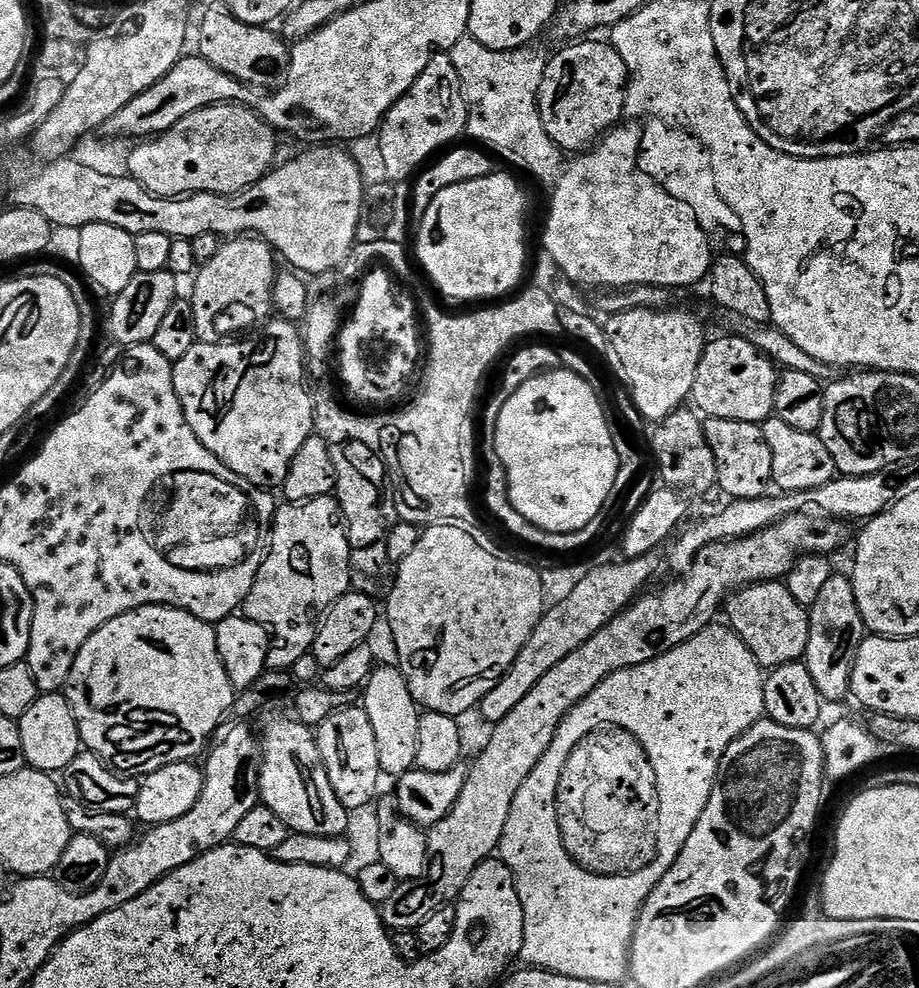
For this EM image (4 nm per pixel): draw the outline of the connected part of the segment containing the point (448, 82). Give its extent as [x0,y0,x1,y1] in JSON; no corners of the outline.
[378,54,468,182]

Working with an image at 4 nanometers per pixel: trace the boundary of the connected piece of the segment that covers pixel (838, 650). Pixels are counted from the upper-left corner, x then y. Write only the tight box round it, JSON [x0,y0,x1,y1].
[805,574,866,702]

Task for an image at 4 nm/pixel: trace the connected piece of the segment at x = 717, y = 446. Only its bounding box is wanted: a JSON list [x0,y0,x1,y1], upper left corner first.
[704,418,774,500]

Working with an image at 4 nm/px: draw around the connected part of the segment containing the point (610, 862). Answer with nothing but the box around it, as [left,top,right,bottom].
[555,728,658,876]

